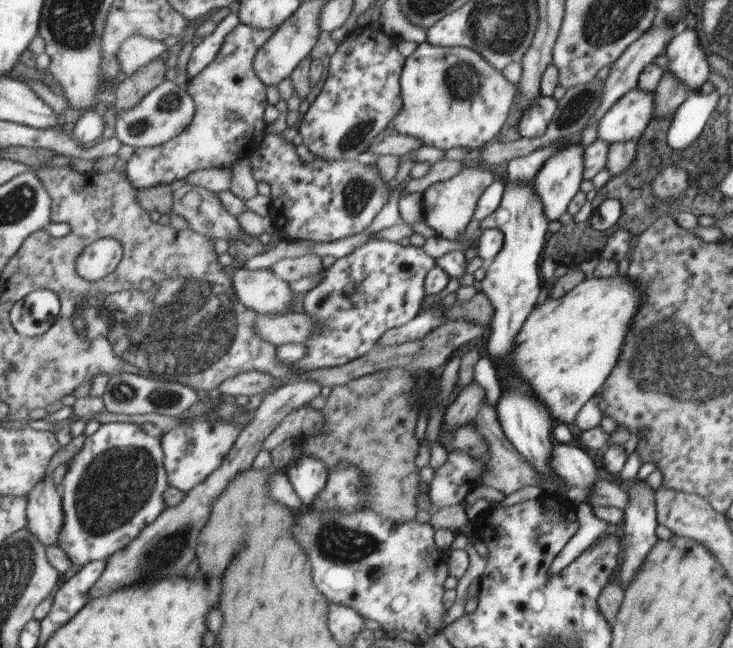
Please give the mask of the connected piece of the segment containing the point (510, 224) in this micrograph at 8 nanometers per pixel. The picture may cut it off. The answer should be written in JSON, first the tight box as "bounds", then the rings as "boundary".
{"bounds":[480,182,548,360],"boundary":[[[508,182],[504,186],[504,194],[500,206],[481,221],[480,228],[499,228],[505,236],[501,251],[494,257],[486,270],[482,282],[482,292],[490,299],[494,307],[494,316],[490,331],[486,336],[488,356],[494,360],[506,358],[506,354],[516,346],[516,336],[522,330],[526,318],[532,314],[540,296],[540,268],[544,244],[548,237],[548,220],[544,214],[544,206],[534,192],[534,184],[526,182]]]}

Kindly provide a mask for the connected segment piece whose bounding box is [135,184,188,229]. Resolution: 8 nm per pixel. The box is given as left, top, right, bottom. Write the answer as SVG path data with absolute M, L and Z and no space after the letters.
M169 184L152 186L148 190L135 191L136 200L149 212L156 210L164 216L164 219L174 228L187 228L186 221L172 210L172 198L174 193Z

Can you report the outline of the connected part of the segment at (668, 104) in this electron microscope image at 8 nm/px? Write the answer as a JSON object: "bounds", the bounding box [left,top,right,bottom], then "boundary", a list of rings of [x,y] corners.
{"bounds":[652,70,692,118],"boundary":[[[670,70],[663,72],[655,92],[652,112],[658,118],[673,115],[686,98],[692,94],[692,90],[688,86],[684,86],[676,76],[672,76]]]}

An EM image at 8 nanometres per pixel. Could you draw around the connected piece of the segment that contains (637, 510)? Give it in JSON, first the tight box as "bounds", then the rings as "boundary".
{"bounds":[614,480,659,589],"boundary":[[[638,480],[635,484],[631,485],[628,489],[628,506],[624,508],[624,551],[620,561],[618,571],[614,574],[614,582],[617,579],[620,582],[620,586],[626,589],[630,586],[630,582],[634,580],[634,576],[638,574],[640,566],[644,564],[646,556],[654,544],[659,540],[656,536],[656,528],[658,528],[658,521],[656,520],[656,509],[655,509],[655,490],[645,480]]]}

